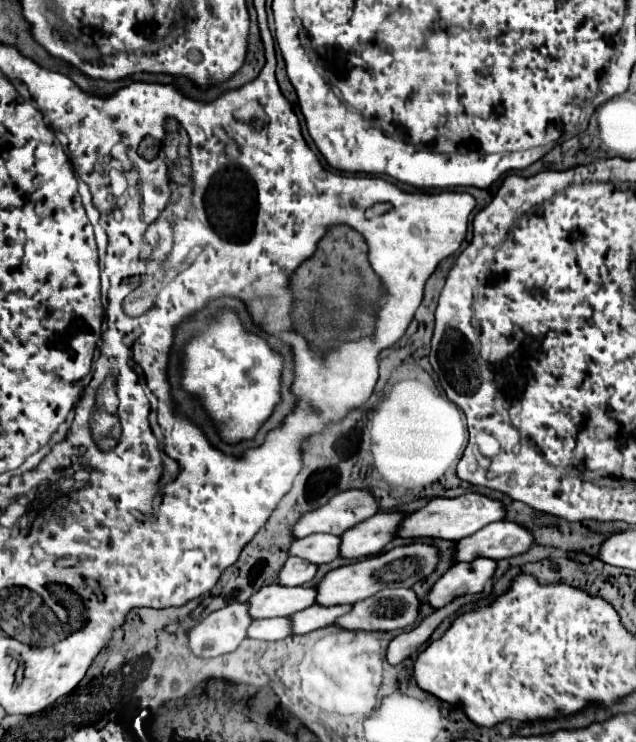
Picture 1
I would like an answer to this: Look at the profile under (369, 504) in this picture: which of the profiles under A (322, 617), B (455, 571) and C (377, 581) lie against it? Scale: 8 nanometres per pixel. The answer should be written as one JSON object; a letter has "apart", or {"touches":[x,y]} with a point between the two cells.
{"A":"apart","B":"apart","C":"apart"}

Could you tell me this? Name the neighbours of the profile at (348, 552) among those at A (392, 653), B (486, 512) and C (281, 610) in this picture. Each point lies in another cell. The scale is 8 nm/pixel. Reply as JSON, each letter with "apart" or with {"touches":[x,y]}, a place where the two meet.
{"A":"apart","B":{"touches":[399,524]},"C":"apart"}

